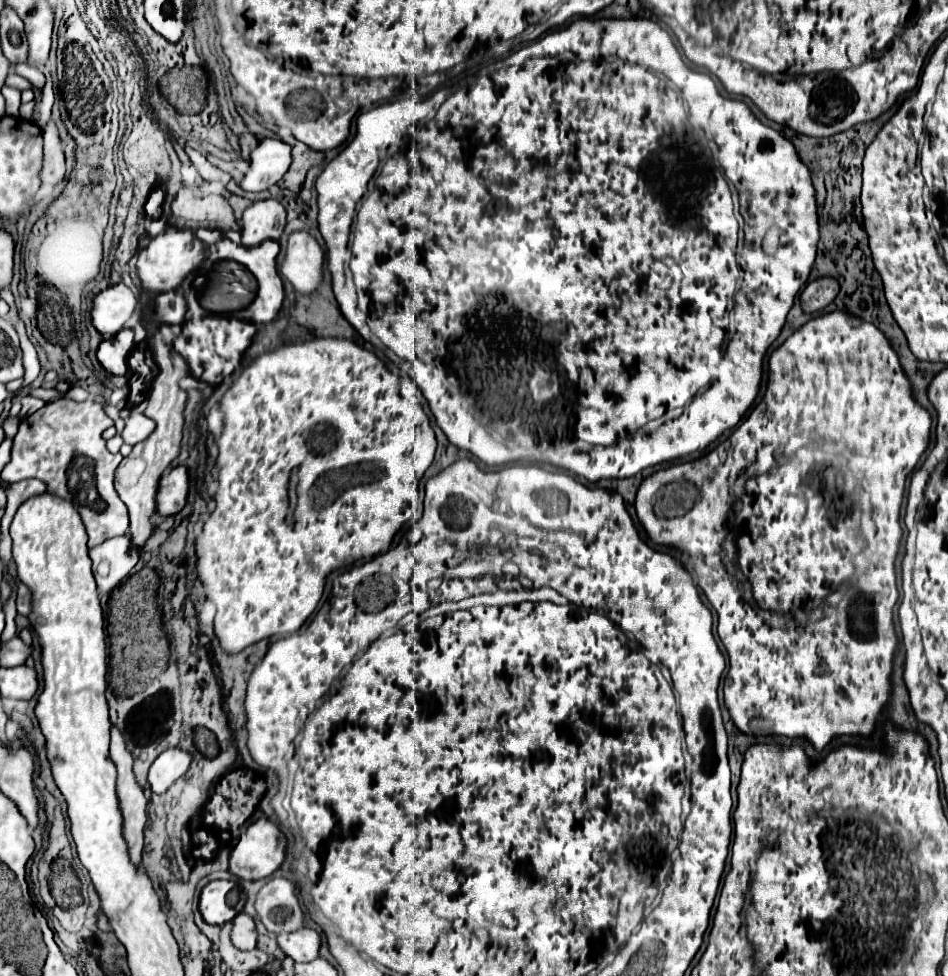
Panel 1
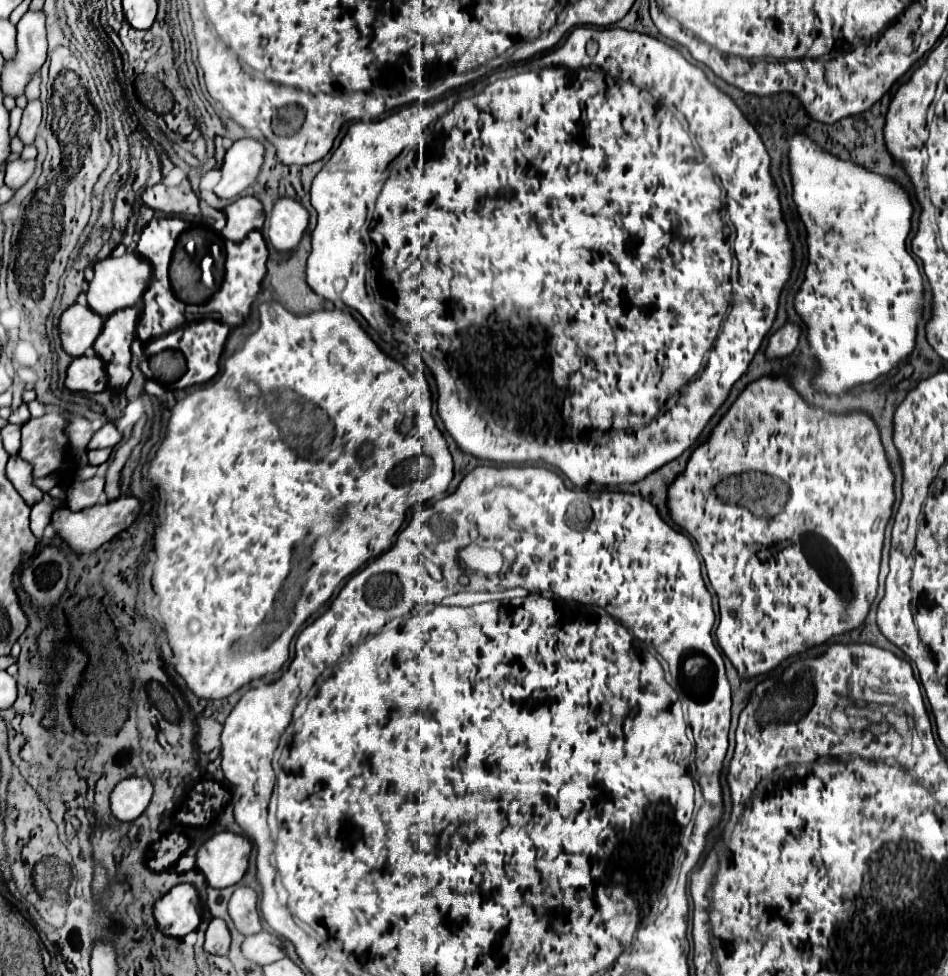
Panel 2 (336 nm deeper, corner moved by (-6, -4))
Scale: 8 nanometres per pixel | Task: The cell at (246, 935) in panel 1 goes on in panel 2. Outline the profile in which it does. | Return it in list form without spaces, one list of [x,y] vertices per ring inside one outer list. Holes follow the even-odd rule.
[[[212,919],[206,929],[204,949],[212,955],[226,955],[230,947],[230,931],[222,919]]]

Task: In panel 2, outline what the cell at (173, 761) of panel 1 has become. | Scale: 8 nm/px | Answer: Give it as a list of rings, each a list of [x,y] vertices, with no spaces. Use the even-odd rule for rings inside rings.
[[[128,777],[110,793],[110,811],[118,821],[138,819],[152,799],[152,783],[146,777]]]

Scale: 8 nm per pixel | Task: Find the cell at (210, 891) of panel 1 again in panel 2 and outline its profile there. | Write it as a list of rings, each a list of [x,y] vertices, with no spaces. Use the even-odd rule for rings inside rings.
[[[184,883],[172,887],[154,905],[158,931],[168,937],[184,937],[200,925],[200,899],[196,887]]]

